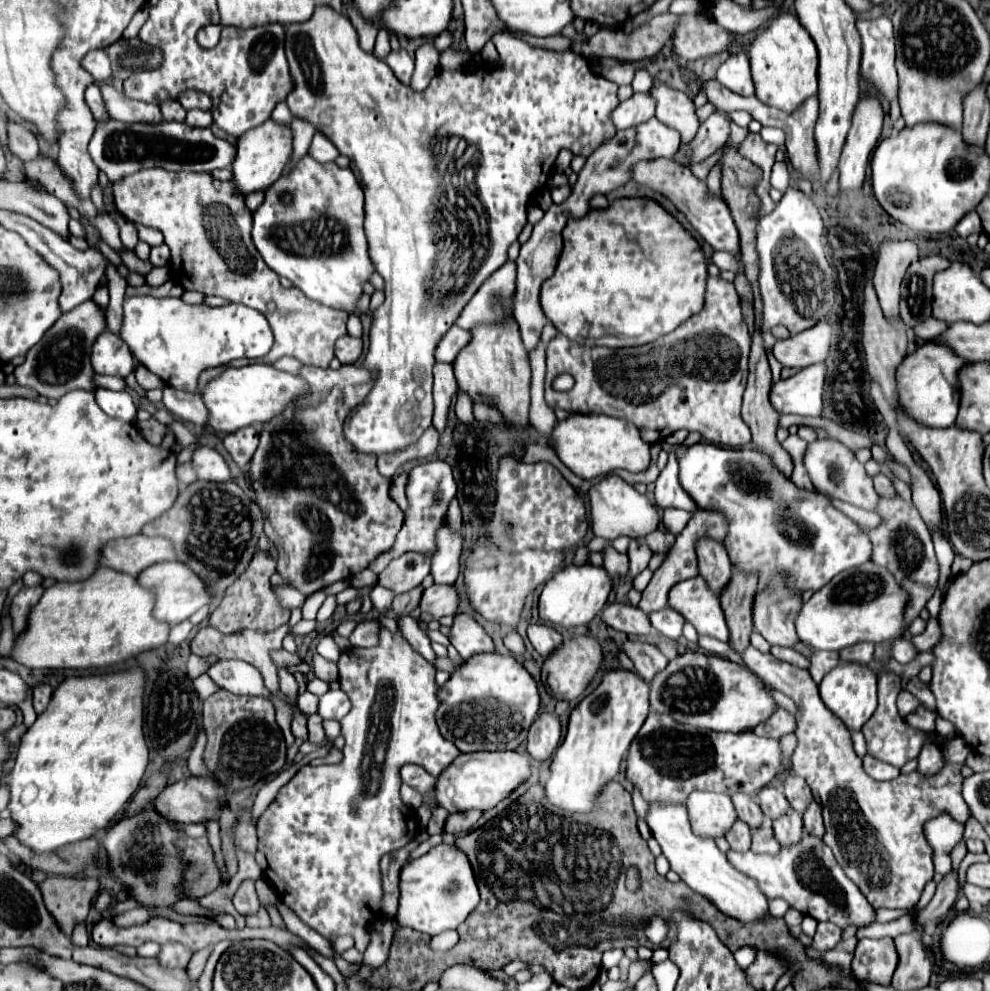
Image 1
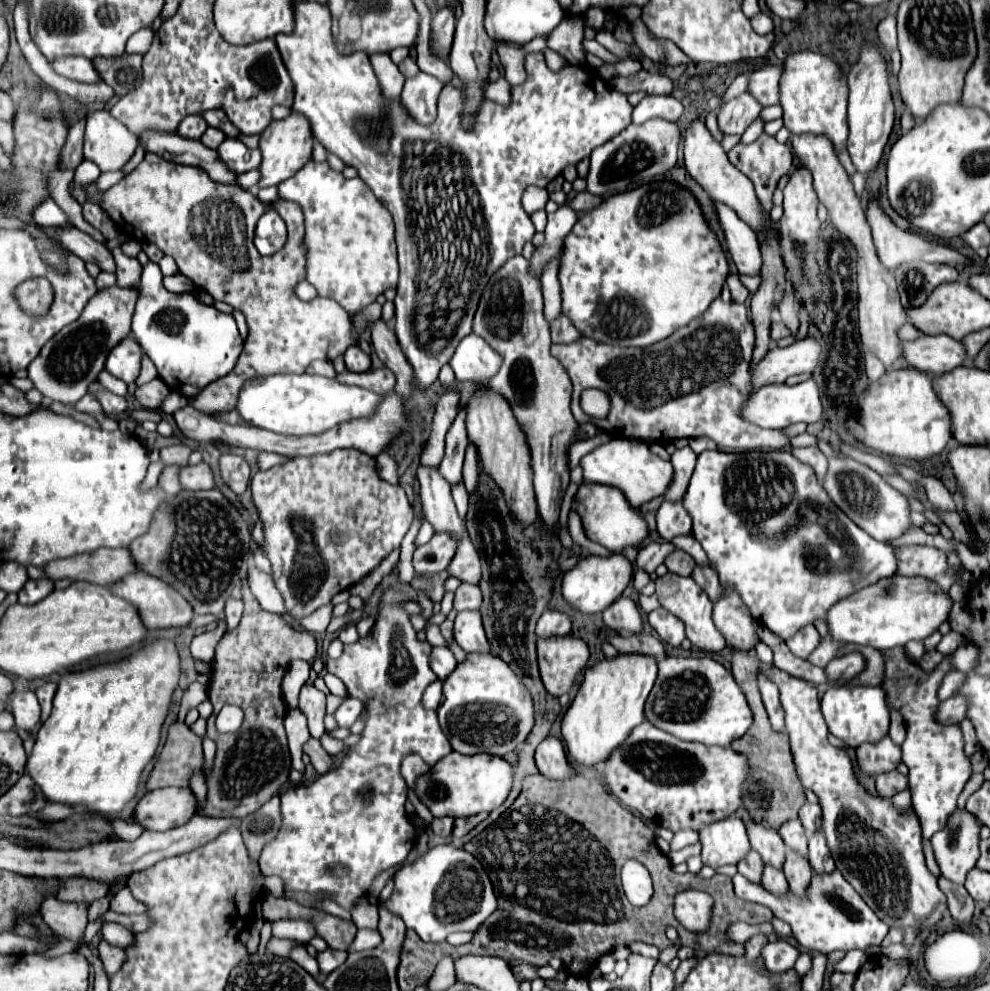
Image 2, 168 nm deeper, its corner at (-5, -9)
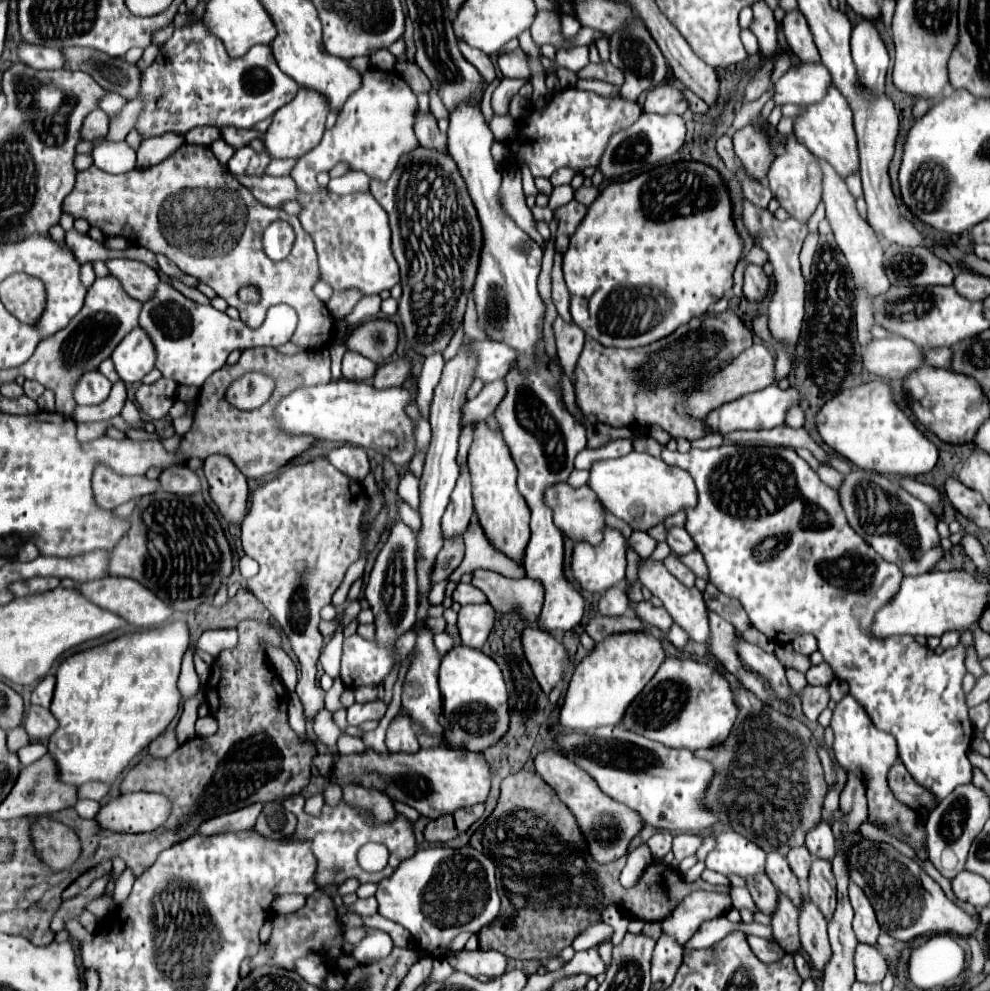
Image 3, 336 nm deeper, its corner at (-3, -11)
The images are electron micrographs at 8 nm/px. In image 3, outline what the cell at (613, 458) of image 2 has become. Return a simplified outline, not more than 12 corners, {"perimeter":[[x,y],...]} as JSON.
{"perimeter":[[638,451],[596,461],[588,485],[648,531],[696,505],[686,471]]}

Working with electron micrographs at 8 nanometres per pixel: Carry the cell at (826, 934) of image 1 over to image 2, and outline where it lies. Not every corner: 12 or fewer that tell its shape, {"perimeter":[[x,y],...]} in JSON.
{"perimeter":[[778,939],[762,949],[766,969],[784,973],[794,969],[800,951]]}

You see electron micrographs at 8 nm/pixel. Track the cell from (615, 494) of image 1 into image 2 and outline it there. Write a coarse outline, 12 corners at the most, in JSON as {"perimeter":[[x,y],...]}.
{"perimeter":[[582,485],[572,509],[586,537],[620,553],[648,521],[612,485]]}

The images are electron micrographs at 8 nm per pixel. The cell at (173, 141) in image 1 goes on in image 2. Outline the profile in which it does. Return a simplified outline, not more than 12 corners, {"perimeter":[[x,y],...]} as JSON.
{"perimeter":[[226,139],[216,151],[234,173],[260,165],[260,149]]}

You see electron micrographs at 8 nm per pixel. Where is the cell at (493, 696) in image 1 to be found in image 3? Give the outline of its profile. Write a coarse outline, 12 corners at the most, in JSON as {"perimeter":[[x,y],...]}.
{"perimeter":[[480,649],[442,657],[440,723],[468,751],[508,729],[502,671]]}

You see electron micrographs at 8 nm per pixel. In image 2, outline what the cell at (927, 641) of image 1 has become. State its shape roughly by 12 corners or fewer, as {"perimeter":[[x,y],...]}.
{"perimeter":[[950,631],[942,637],[934,651],[950,655],[964,638]]}

